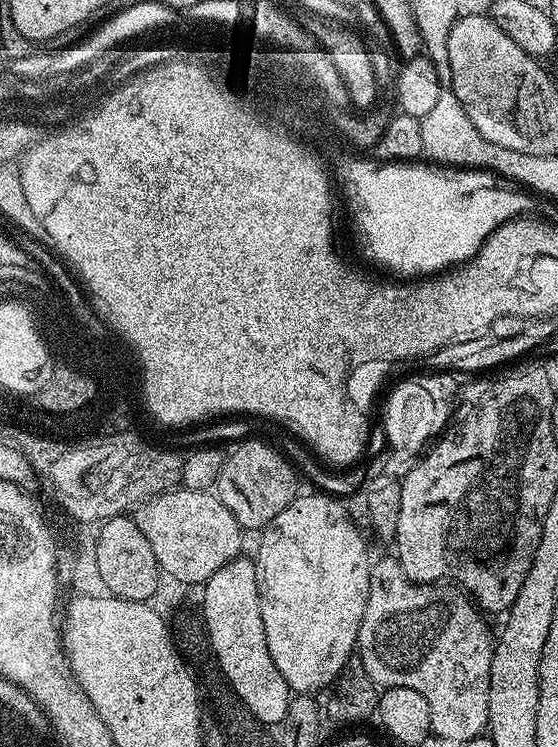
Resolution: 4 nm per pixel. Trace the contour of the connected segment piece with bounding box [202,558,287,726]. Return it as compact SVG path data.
M244 558L226 562L203 583L202 591L202 615L208 629L208 643L212 645L212 654L220 663L222 674L230 682L234 694L242 698L253 721L265 726L281 720L287 709L284 678L278 674L274 658L270 658L270 646L266 646L255 563Z

